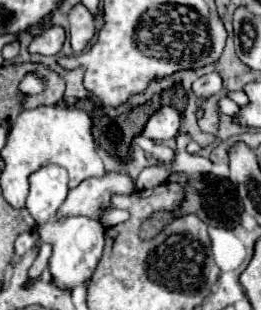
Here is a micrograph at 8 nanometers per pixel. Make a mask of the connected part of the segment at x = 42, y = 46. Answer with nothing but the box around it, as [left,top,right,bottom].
[30,27,64,55]

